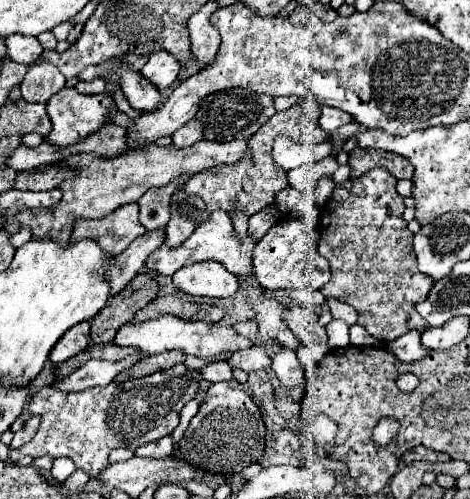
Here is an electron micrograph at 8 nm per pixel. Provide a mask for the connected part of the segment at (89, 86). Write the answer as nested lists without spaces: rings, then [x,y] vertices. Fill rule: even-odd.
[[[91,79],[91,81],[79,81],[75,85],[75,89],[79,93],[85,93],[85,95],[95,95],[95,93],[109,93],[105,89],[105,79]]]

